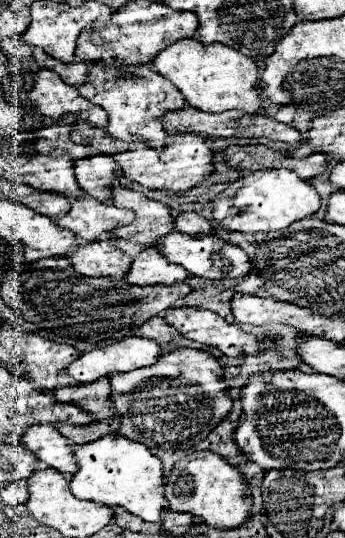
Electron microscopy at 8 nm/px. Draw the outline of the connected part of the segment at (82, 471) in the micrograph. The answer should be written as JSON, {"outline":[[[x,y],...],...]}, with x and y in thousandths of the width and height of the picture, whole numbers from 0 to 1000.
{"outline":[[[301,809],[267,823],[209,827],[226,875],[203,890],[203,913],[226,928],[267,928],[301,939],[342,939],[417,968],[464,968],[475,946],[470,857],[412,823],[354,809]]]}

